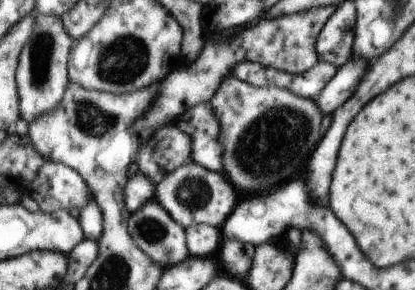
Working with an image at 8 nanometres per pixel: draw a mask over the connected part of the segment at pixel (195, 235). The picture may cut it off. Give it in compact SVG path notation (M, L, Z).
M192 224L185 230L190 256L195 258L216 256L221 241L219 228L206 224Z

